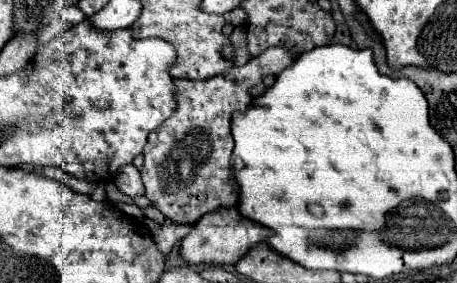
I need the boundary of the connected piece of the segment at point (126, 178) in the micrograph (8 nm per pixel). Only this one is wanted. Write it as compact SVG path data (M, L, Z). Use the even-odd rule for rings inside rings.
M127 165L127 169L119 171L119 177L115 179L115 183L129 197L143 197L145 187L143 187L139 171L133 165Z

